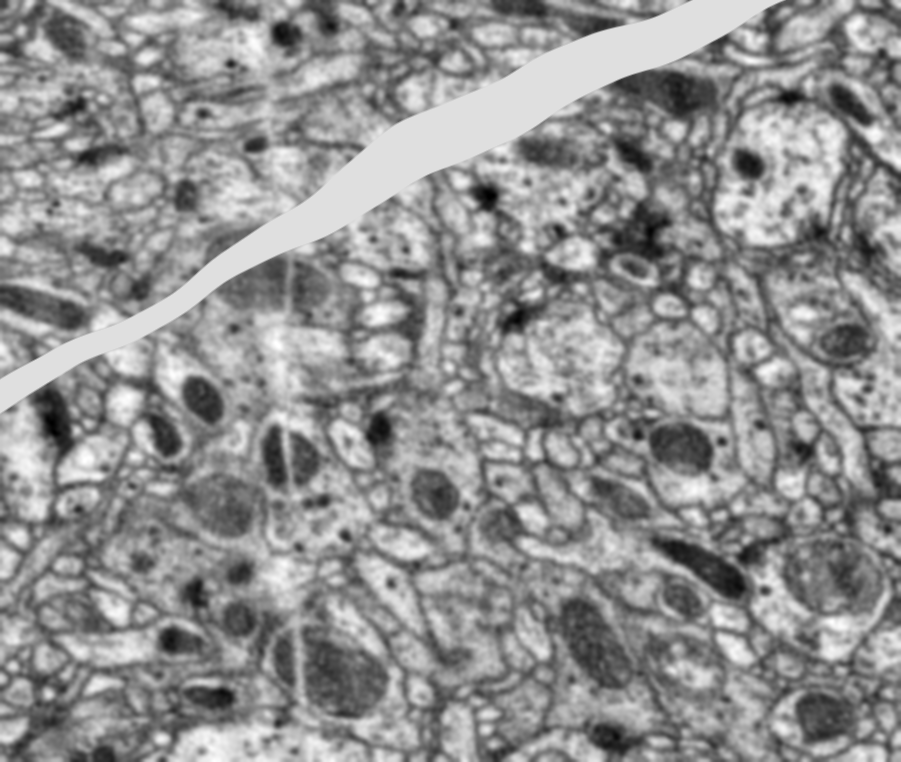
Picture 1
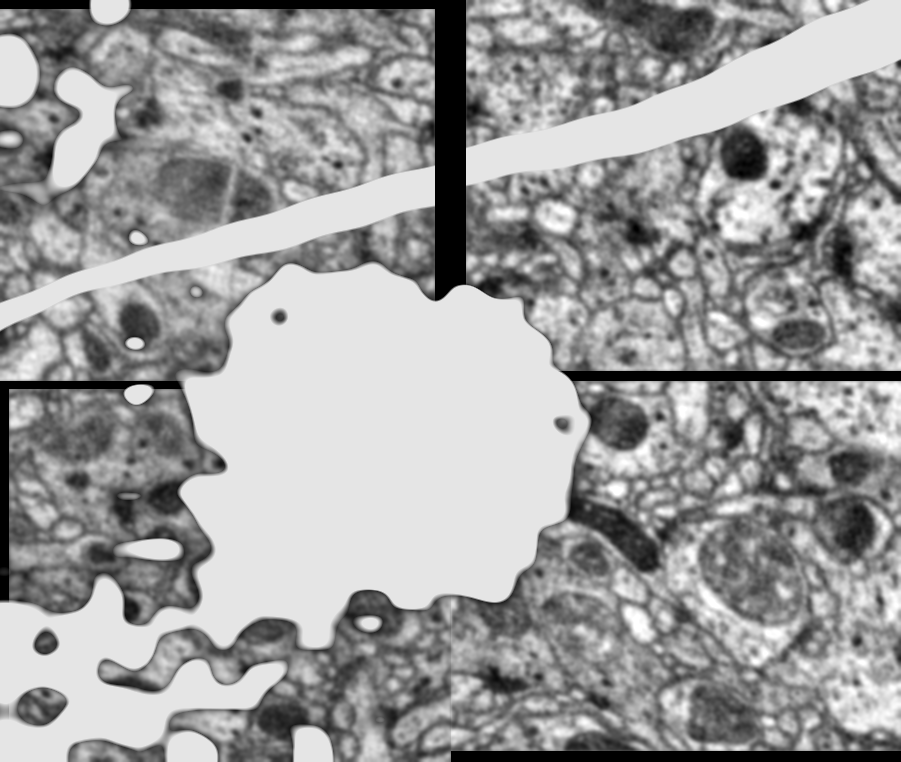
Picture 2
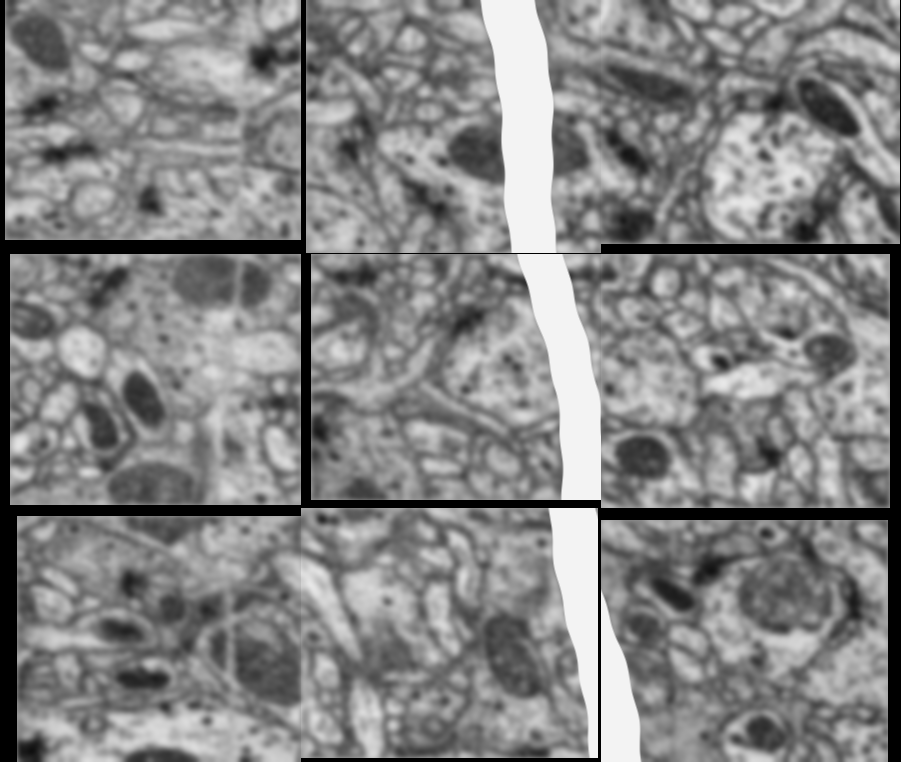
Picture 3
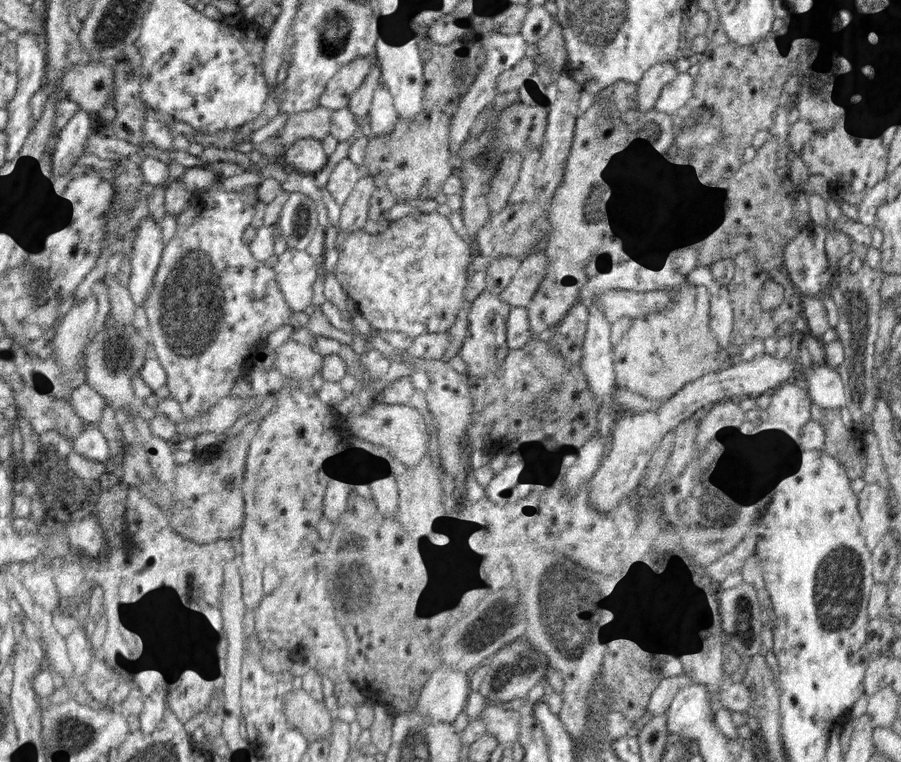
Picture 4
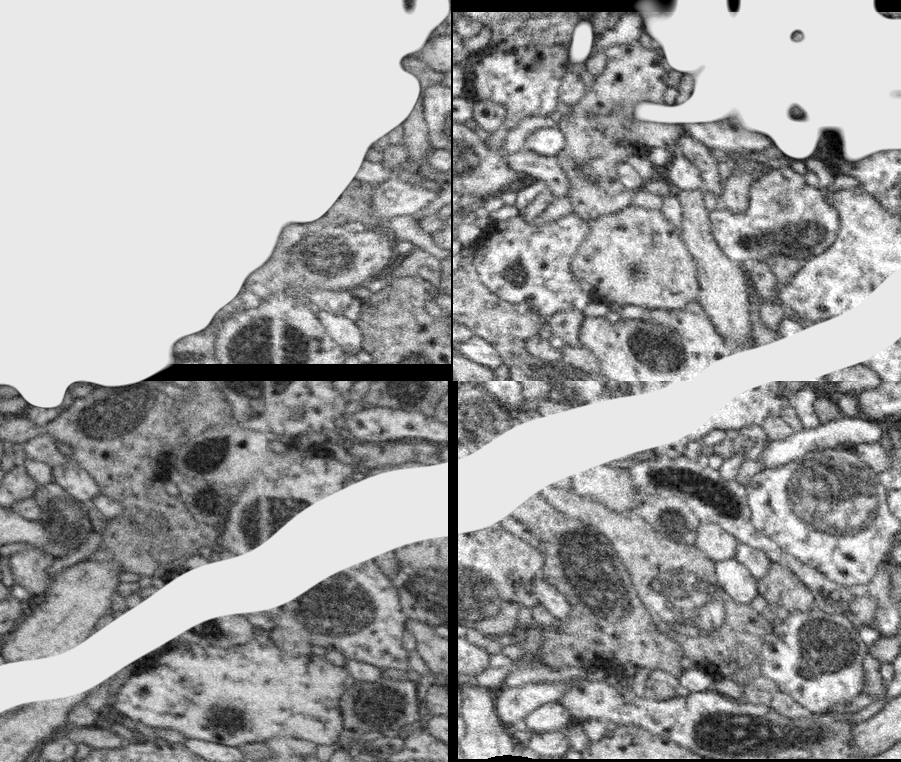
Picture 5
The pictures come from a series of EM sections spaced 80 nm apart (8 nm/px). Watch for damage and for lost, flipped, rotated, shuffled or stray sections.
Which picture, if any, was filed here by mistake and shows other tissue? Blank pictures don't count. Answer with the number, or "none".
none

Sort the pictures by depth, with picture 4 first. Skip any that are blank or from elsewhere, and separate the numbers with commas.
4, 3, 1, 2, 5

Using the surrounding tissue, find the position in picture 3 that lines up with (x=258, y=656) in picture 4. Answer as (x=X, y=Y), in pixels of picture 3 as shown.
(x=148, y=167)

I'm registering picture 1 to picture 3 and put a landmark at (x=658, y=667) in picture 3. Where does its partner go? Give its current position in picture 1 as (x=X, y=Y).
(x=707, y=649)

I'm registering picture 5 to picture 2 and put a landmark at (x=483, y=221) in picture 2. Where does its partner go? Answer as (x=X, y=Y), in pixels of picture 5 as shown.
(x=480, y=169)

